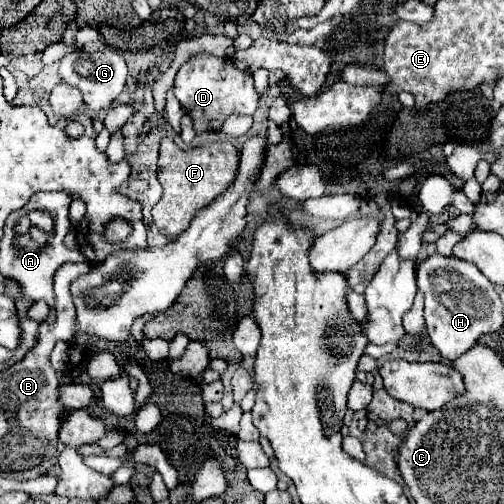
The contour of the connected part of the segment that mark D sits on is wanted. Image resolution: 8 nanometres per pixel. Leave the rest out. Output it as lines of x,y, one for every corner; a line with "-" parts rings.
207,53
191,57
189,61
185,61
181,65
181,69
175,75
173,93
181,101
183,109
193,117
197,133
219,131
221,123
231,113
253,115
257,109
257,101
259,101
251,73
237,71
231,63
231,59
215,57
215,55
207,55

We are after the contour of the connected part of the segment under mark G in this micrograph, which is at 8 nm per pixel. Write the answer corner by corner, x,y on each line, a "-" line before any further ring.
115,49
95,51
89,55
85,55
85,51
75,51
75,53
69,53
63,57
59,73
65,83
73,83
75,87
81,89
85,105
89,109
97,107
97,95
99,95
99,111
101,111
101,109
109,109
113,99
123,91
125,79
127,79
127,65
125,65
123,55

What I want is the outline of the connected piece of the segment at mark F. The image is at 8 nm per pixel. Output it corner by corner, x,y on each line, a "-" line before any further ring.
165,137
159,147
157,179
163,187
163,197
153,207
153,221
167,239
177,239
191,223
195,211
213,201
229,183
239,167
239,153
229,141
203,143
201,147
179,149
173,139

